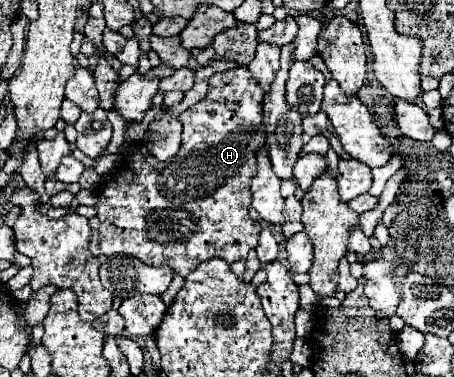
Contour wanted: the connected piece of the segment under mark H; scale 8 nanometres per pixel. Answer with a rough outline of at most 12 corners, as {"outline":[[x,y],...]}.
{"outline":[[212,75],[182,145],[102,183],[102,255],[244,261],[264,89]]}

